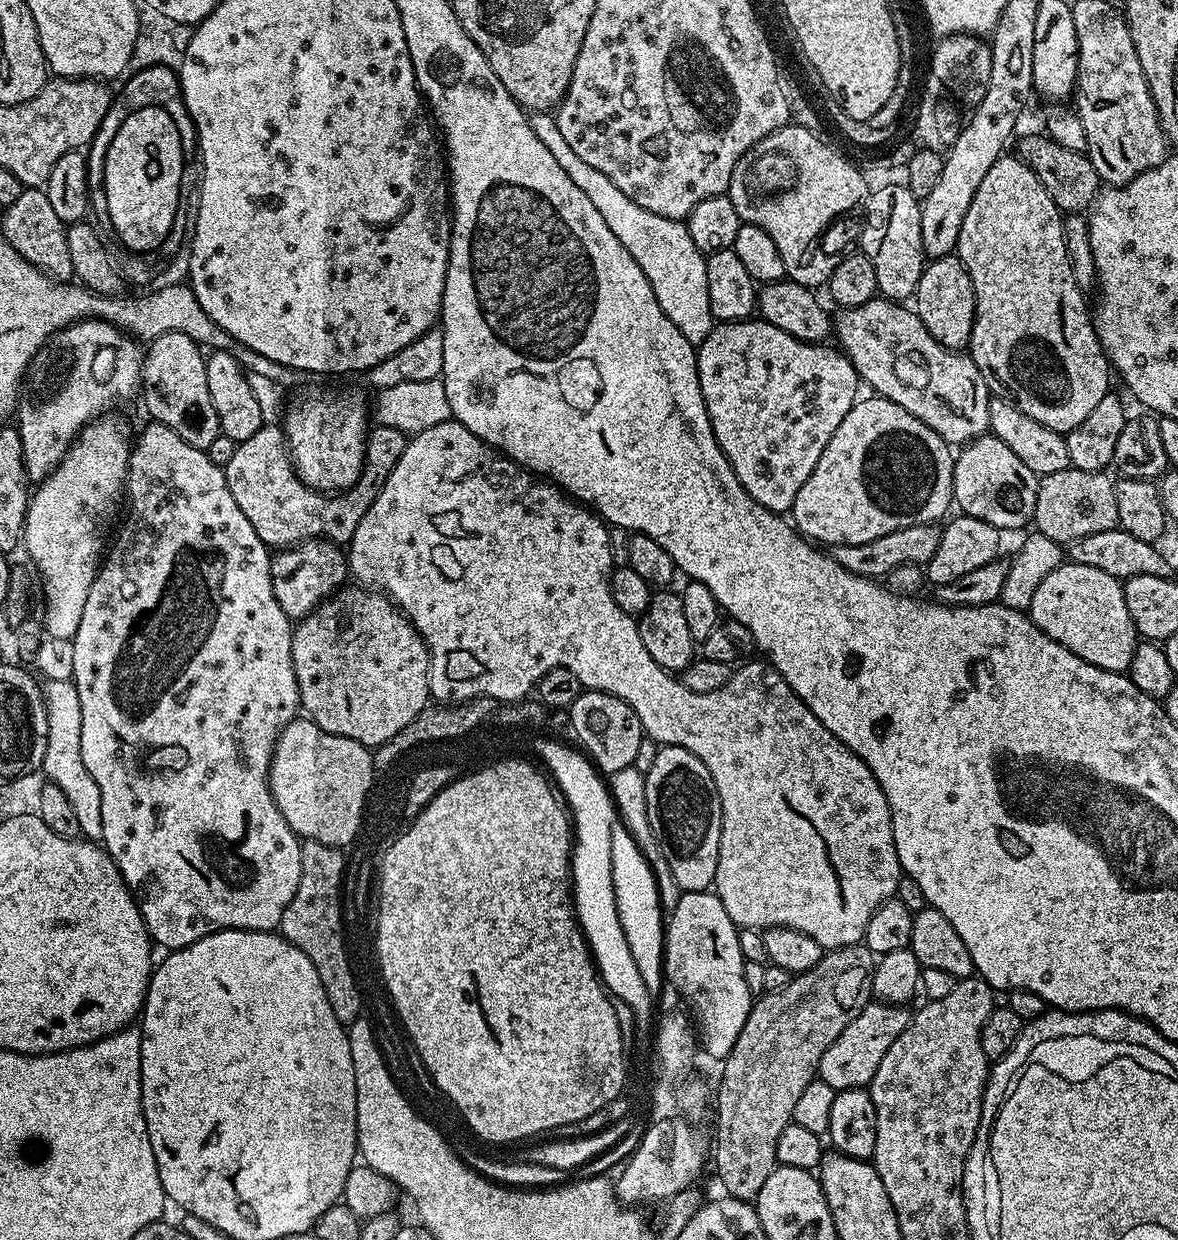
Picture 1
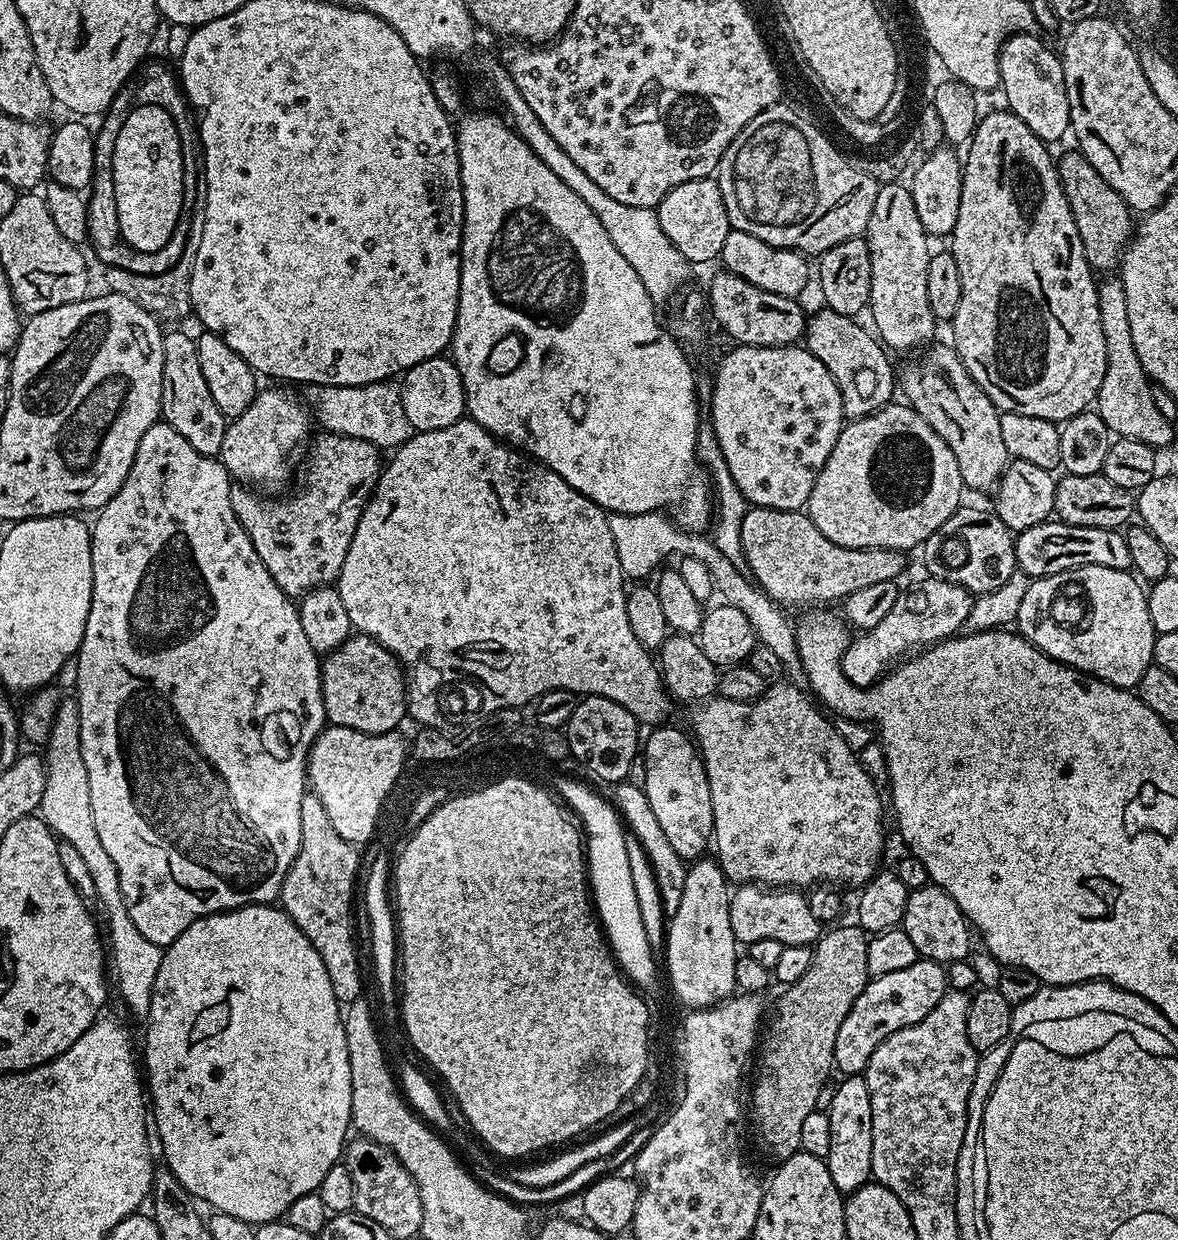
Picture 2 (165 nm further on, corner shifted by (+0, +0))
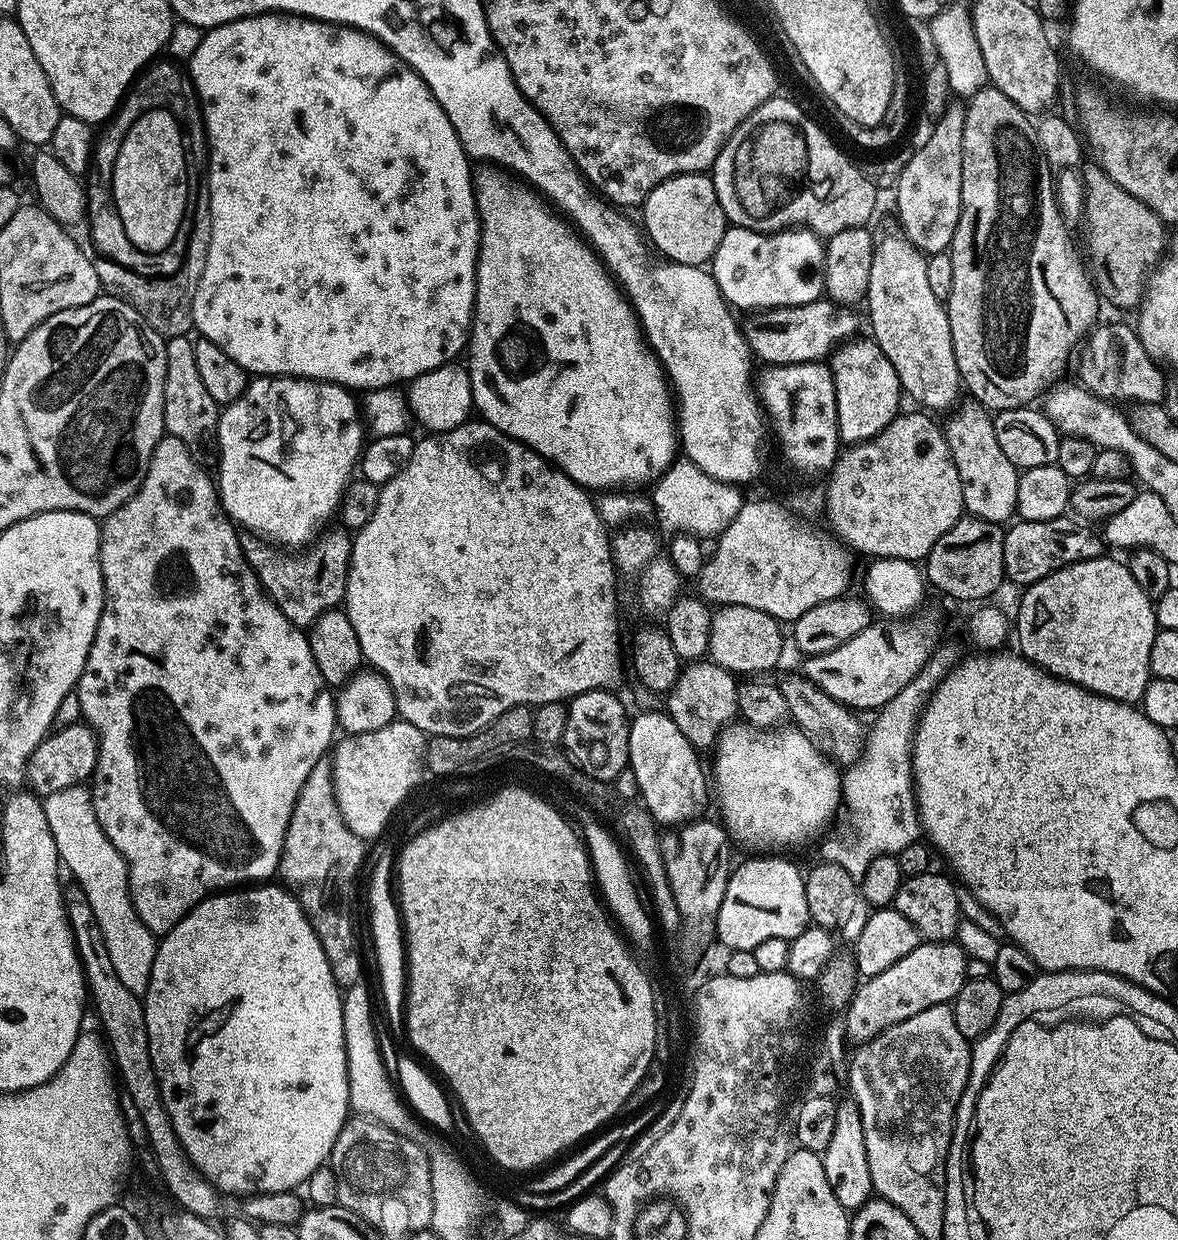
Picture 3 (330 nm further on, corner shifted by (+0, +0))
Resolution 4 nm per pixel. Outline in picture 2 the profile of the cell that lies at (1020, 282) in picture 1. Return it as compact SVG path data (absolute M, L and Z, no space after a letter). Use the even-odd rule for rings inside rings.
M1010 111L988 112L979 117L976 131L972 133L967 145L968 157L962 160L962 194L958 202L958 222L950 237L950 251L958 262L958 274L962 274L962 302L950 321L952 328L951 343L966 366L970 378L982 386L992 405L1000 412L1030 414L1030 418L1042 418L1053 422L1063 422L1074 418L1079 412L1089 411L1093 407L1102 378L1106 378L1106 338L1102 338L1102 322L1098 319L1097 277L1088 265L1088 259L1078 238L1078 226L1074 226L1074 214L1068 205L1064 187L1060 185L1060 173L1057 161L1048 153L1049 145Z

